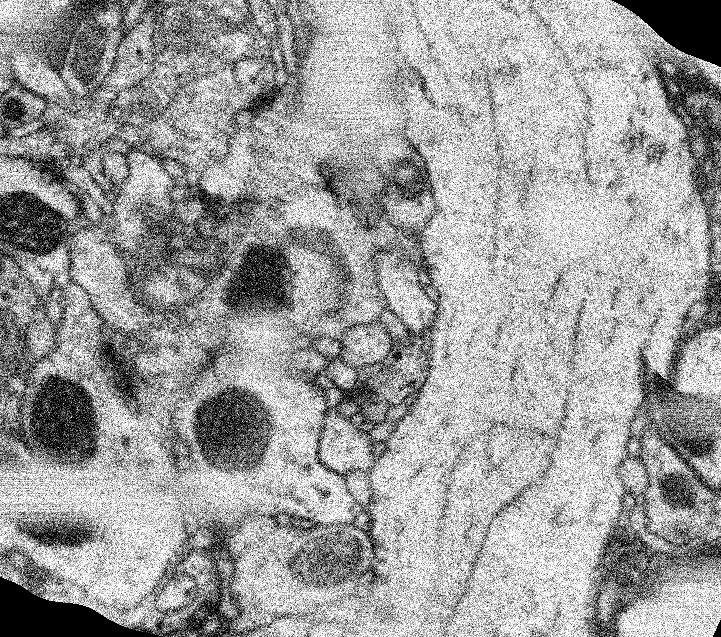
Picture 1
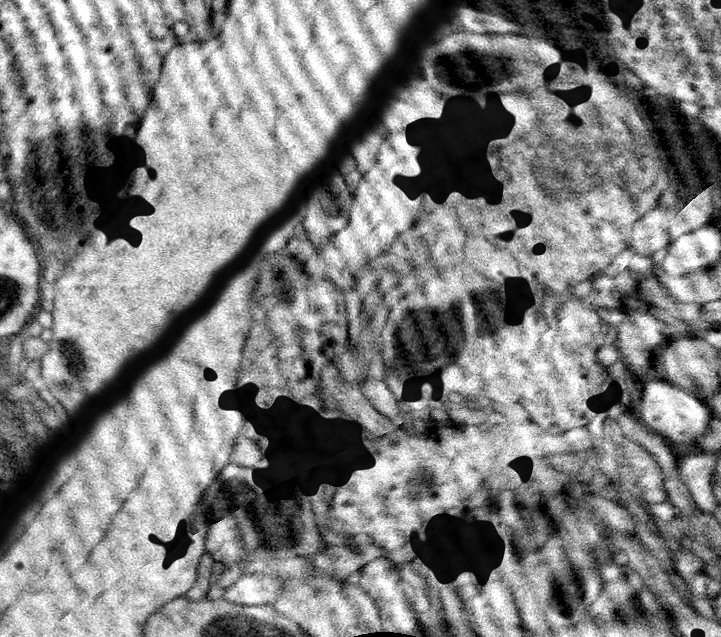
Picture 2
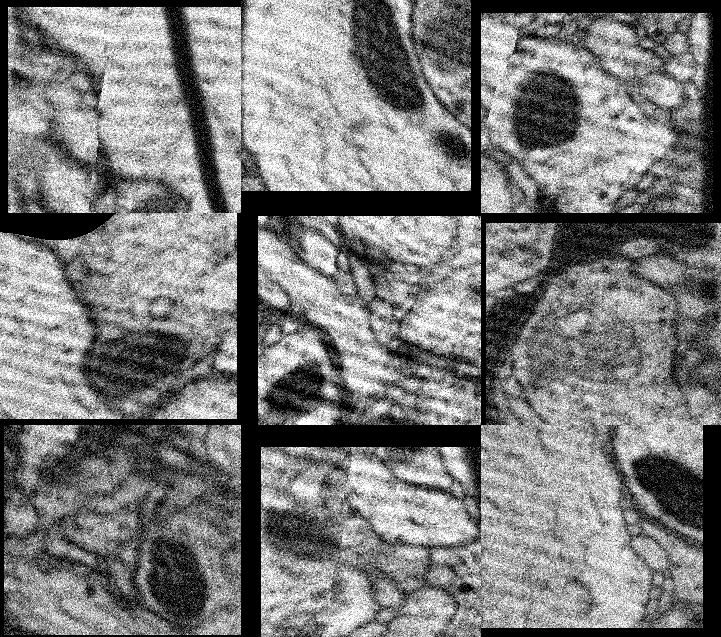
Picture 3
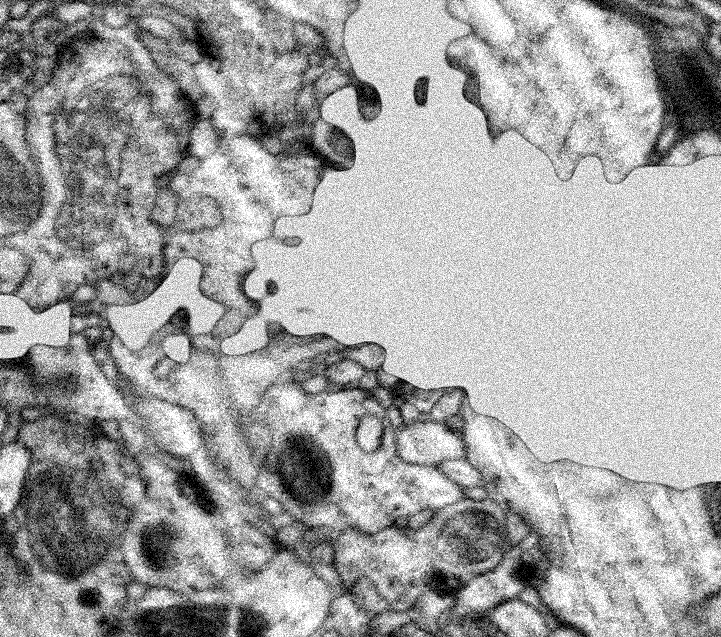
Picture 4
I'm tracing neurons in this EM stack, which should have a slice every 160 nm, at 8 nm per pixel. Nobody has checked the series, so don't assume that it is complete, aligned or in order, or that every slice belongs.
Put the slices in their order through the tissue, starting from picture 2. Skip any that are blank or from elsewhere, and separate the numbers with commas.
2, 3, 1, 4

